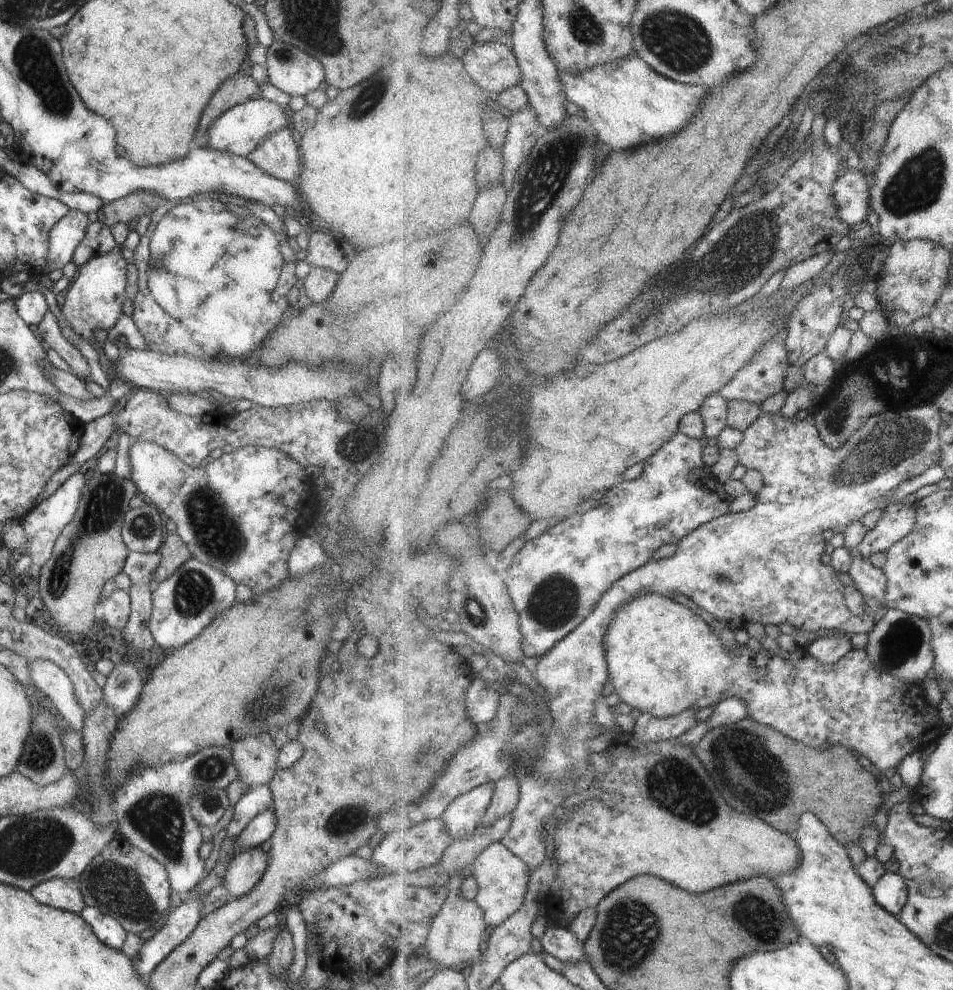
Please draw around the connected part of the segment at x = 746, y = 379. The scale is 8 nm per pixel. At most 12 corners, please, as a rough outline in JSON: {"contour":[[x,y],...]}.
{"contour":[[777,335],[720,395],[761,405],[783,391],[791,365]]}

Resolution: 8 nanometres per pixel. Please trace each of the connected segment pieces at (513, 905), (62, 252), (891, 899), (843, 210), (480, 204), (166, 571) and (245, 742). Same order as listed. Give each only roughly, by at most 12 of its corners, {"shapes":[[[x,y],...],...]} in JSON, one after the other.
{"shapes":[[[503,842],[473,864],[491,928],[526,901],[533,869]],[[69,209],[48,232],[46,264],[36,279],[70,261],[87,215]],[[887,871],[872,889],[876,901],[899,918],[908,882]],[[847,170],[833,182],[840,219],[866,224],[870,175]],[[504,184],[480,192],[469,223],[483,256],[507,202]],[[167,532],[153,571],[157,583],[191,557],[177,533]],[[263,731],[230,744],[236,778],[249,788],[275,774],[278,748]]]}

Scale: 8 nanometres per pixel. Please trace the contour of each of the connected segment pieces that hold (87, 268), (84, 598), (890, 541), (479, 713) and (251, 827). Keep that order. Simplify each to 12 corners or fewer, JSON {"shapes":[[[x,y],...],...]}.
{"shapes":[[[119,249],[77,267],[60,312],[73,334],[96,346],[123,314]],[[86,474],[41,565],[50,619],[89,638],[122,571],[131,479]],[[916,503],[883,510],[879,524],[857,546],[867,558],[909,536]],[[473,676],[466,706],[477,726],[497,716],[500,695]],[[271,808],[260,812],[232,840],[233,856],[266,846],[276,828]]]}

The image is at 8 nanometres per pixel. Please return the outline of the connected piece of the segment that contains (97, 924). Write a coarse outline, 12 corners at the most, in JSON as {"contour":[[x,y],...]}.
{"contour":[[90,906],[78,915],[105,946],[121,948],[126,932]]}

